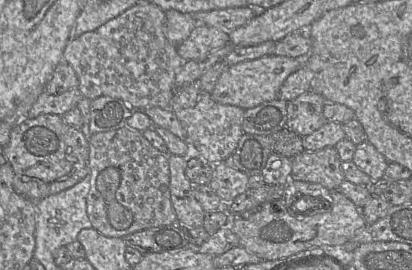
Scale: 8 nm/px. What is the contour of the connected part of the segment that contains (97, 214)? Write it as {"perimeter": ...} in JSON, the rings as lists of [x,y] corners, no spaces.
{"perimeter":[[[126,126],[92,134],[89,139],[91,188],[87,214],[92,227],[107,237],[121,237],[177,222],[170,196],[169,155],[155,148],[143,132]]]}

